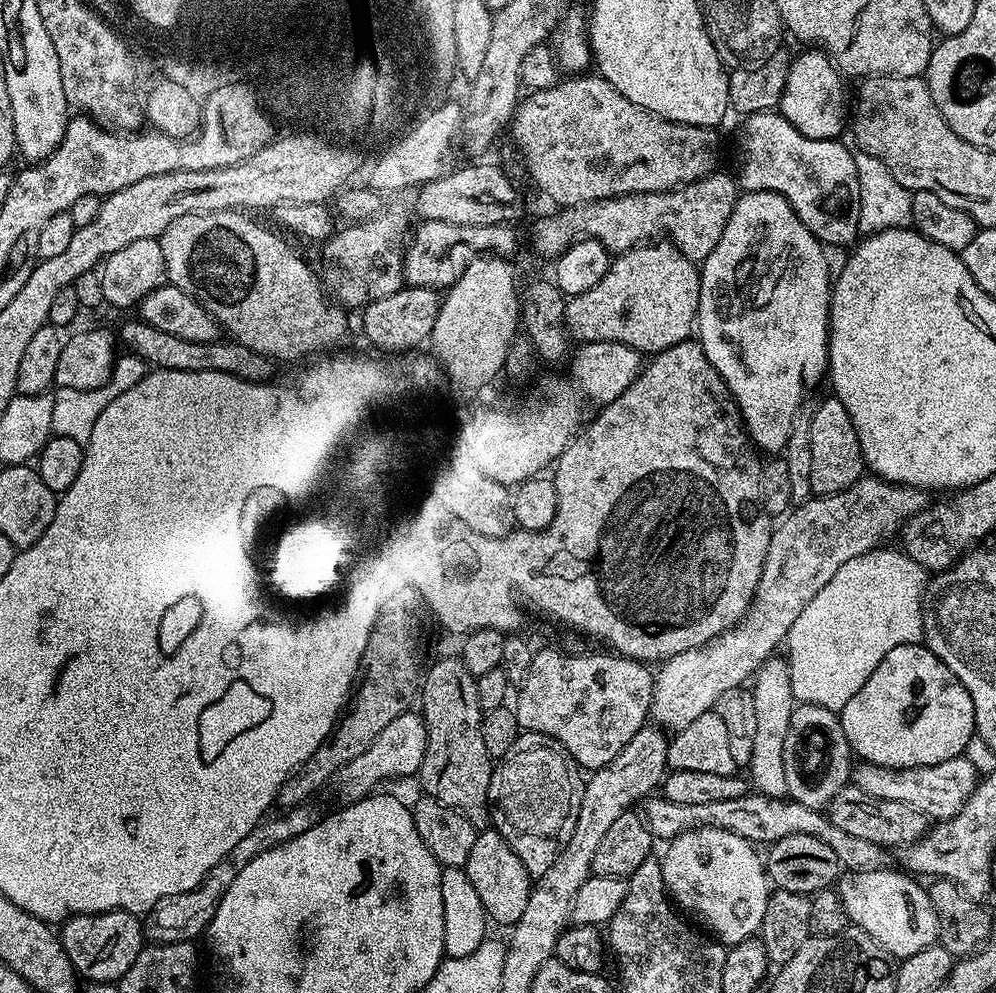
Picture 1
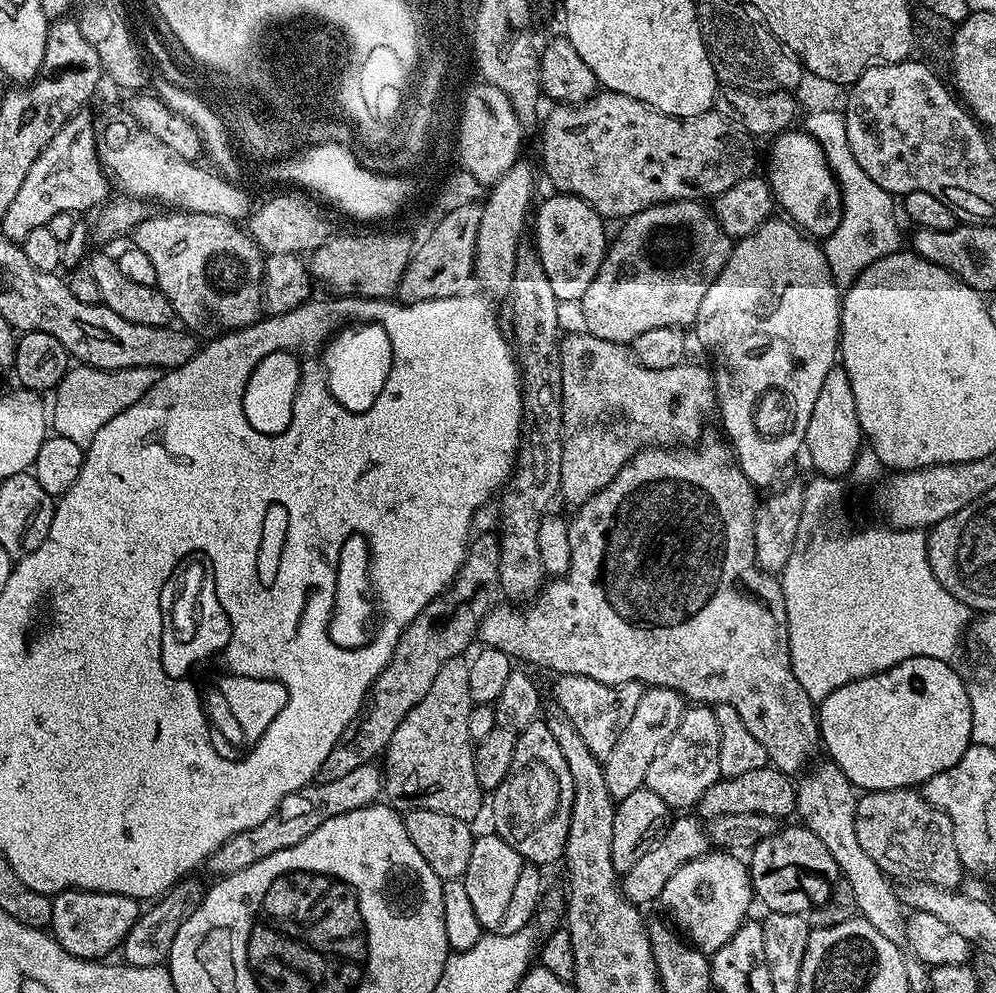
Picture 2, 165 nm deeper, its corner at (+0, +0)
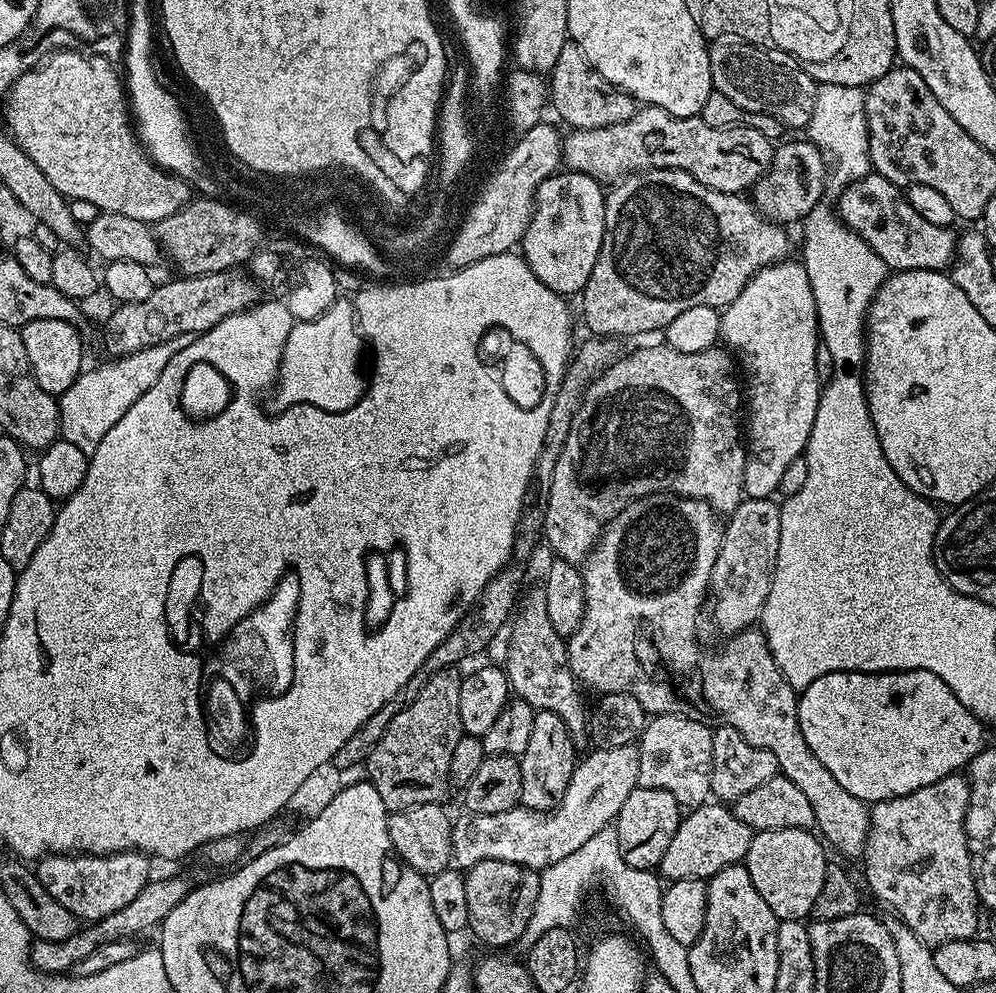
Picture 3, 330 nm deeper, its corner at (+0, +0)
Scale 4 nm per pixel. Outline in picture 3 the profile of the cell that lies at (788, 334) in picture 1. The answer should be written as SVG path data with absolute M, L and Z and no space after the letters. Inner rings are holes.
M789 258L778 264L768 264L746 282L742 294L723 309L720 317L720 334L729 349L737 348L748 363L748 376L752 385L746 392L752 397L746 400L746 455L744 457L744 494L749 500L769 498L779 489L782 473L794 458L803 456L808 446L810 430L814 426L814 414L820 401L821 381L816 374L814 354L822 343L818 314L814 306L814 290L810 290L810 278L806 278L803 263Z

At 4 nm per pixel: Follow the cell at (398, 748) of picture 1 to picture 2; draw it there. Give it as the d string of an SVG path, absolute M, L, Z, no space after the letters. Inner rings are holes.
M376 762L358 766L358 770L350 770L350 774L342 774L342 778L310 783L305 788L294 790L294 794L286 794L286 798L282 798L282 802L276 807L274 814L270 814L270 818L258 822L258 826L250 826L250 830L246 830L242 834L234 834L234 838L230 838L218 850L214 850L214 854L208 856L206 868L209 868L214 874L213 877L216 878L238 874L238 870L246 870L246 866L254 866L254 862L262 862L262 858L270 858L270 854L274 854L278 850L298 846L298 842L302 842L302 838L314 834L314 830L318 830L318 826L322 826L322 822L330 822L330 818L338 818L338 814L346 814L350 810L358 810L365 808L368 804L377 803L383 792L384 773L381 765Z

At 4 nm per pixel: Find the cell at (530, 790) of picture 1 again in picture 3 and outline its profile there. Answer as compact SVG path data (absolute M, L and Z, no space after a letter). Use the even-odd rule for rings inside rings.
M537 711L530 743L518 759L522 770L520 804L541 814L551 812L559 804L562 794L566 794L566 786L578 763L578 749L570 738L570 730L566 730L566 722L562 722L558 714Z

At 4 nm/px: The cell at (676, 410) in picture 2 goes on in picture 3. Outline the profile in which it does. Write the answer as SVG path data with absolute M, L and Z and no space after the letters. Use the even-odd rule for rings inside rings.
M667 346L660 348L640 348L637 352L621 355L605 372L589 384L584 392L584 401L570 422L570 434L566 434L566 442L560 451L558 462L554 466L554 478L550 482L550 490L546 494L544 505L543 539L548 539L550 547L556 551L559 559L568 564L583 565L592 552L592 547L604 533L604 528L620 511L633 500L645 494L672 494L689 496L695 500L704 500L717 514L730 514L745 499L744 494L744 457L746 444L742 439L742 384L736 381L736 368L729 353L723 347L713 346L698 354L682 354Z

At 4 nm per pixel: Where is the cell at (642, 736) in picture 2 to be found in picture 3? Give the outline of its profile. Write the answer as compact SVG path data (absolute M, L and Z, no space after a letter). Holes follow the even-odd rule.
M627 744L592 750L588 754L573 770L566 794L562 794L559 804L547 814L517 806L502 814L457 815L452 826L455 867L467 870L483 860L497 860L543 870L554 866L554 862L562 862L562 858L590 842L598 830L609 827L615 821L618 810L622 810L626 798L630 798L632 791L638 787L640 750L636 744Z

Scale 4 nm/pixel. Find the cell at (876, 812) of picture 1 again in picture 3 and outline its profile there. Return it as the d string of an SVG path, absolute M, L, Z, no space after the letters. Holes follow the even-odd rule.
M953 774L942 778L938 782L930 782L930 786L922 786L910 794L902 794L889 800L877 800L870 808L868 841L864 847L862 857L863 863L868 863L864 868L864 876L868 879L868 888L886 907L893 908L896 911L893 912L895 919L902 921L910 930L914 930L914 934L918 934L918 938L922 943L929 946L954 942L955 940L971 940L979 933L976 932L980 928L980 916L976 913L976 908L978 909L976 876L972 872L972 855L968 849L968 835L966 834L966 826L964 825L971 793L972 789L968 787L967 779L963 775Z

